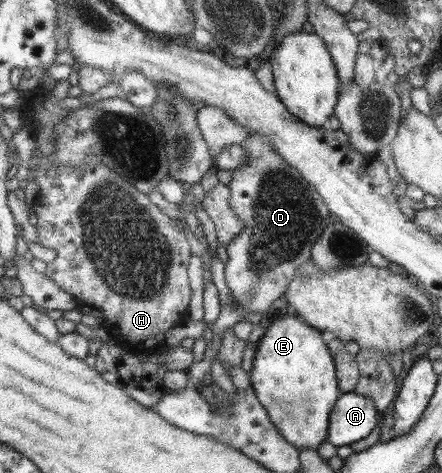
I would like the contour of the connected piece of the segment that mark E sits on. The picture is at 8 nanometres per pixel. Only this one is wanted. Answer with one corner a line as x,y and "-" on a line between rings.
292,316
272,322
258,341
249,377
251,386
256,391
259,401
267,409
271,421
298,450
301,451
304,447
317,450
317,446
327,440
331,410
335,408
336,401
340,398
340,390
331,350
322,340
322,334
318,329
314,330
302,319

